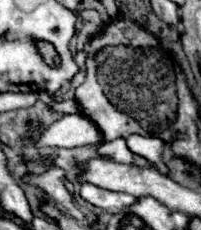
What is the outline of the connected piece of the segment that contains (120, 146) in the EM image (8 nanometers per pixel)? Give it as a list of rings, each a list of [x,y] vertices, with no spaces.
[[[114,139],[114,141],[102,143],[102,145],[98,145],[98,151],[100,151],[102,155],[134,155],[134,153],[126,147],[126,141],[124,141],[124,139]]]

